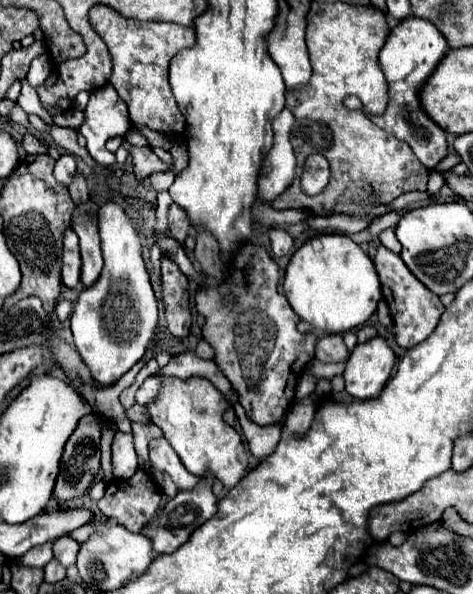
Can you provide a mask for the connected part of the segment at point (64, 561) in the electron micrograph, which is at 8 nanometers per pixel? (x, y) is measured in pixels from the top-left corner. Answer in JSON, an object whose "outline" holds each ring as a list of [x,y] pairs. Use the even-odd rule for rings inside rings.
{"outline":[[[63,535],[63,537],[55,539],[55,543],[53,543],[53,555],[55,555],[55,559],[59,559],[59,563],[63,567],[69,567],[75,563],[77,551],[79,551],[79,543],[69,535]]]}

